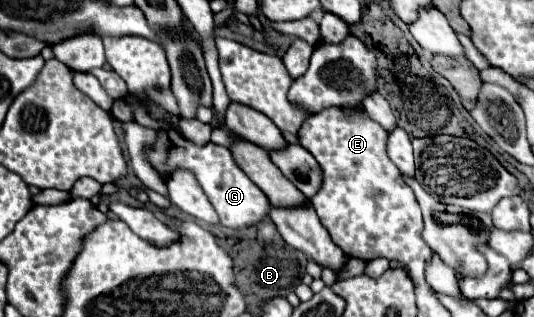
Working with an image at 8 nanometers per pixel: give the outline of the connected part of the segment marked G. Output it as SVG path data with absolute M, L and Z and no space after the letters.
M126 96L126 100L132 104L134 108L134 120L142 126L150 126L158 132L158 140L154 142L148 158L152 162L152 166L164 176L168 178L176 168L188 168L196 174L200 186L204 188L206 196L210 198L212 206L216 208L218 216L220 216L220 224L226 228L234 228L234 230L242 230L242 228L250 228L254 224L258 224L264 216L268 216L272 204L266 198L266 194L244 174L244 170L236 164L232 152L224 146L216 146L216 144L206 144L206 146L196 146L192 142L188 142L186 138L182 138L180 134L176 134L176 130L164 122L158 122L154 118L150 118L150 114L138 104L138 100L134 96Z

